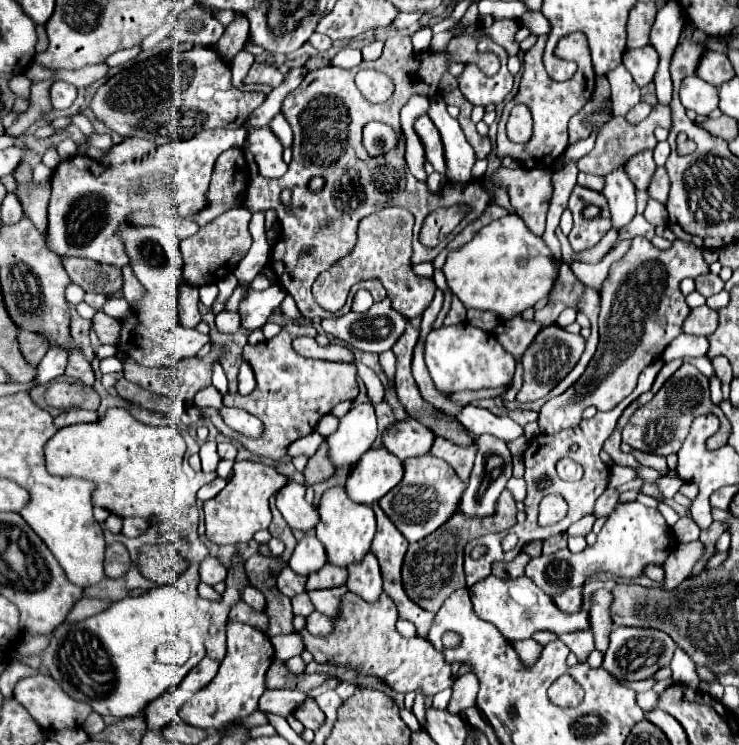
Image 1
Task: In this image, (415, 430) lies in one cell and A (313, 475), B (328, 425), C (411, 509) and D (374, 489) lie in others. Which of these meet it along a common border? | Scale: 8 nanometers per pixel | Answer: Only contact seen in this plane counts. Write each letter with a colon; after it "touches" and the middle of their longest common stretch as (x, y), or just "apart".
A: apart
B: apart
C: touches (416, 456)
D: touches (391, 453)

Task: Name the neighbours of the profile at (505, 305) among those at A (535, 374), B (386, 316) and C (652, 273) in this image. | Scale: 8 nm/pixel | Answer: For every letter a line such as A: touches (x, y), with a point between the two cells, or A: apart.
A: apart
B: apart
C: apart

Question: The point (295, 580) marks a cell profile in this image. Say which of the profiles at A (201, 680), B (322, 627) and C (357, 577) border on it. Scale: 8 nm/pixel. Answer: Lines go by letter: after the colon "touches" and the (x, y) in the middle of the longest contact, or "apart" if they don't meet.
A: apart
B: apart
C: apart

